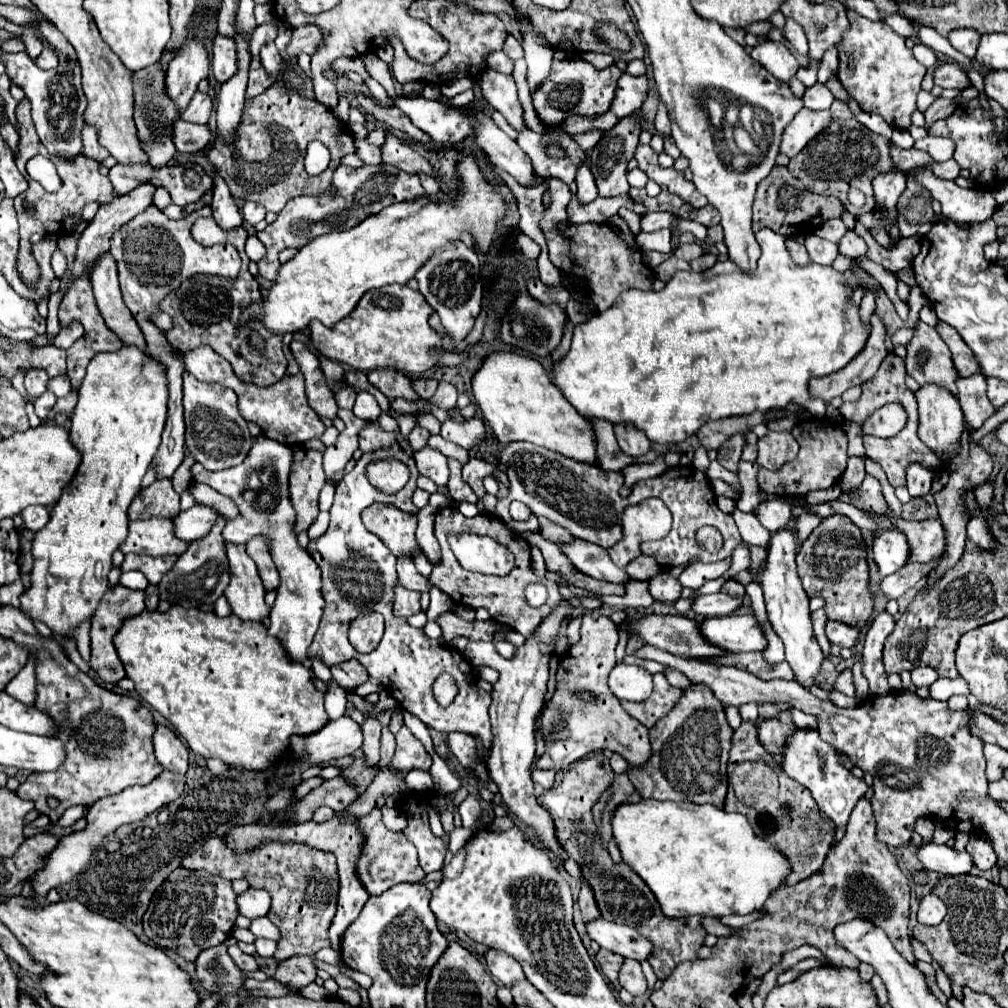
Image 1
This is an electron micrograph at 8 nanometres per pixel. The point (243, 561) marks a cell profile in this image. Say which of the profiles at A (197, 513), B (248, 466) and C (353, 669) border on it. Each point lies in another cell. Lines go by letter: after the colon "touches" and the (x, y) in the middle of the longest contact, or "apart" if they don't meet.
A: apart
B: touches (234, 544)
C: apart

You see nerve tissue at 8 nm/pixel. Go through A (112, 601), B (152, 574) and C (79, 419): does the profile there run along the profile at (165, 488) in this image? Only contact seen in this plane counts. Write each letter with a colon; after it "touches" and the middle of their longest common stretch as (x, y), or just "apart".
A: apart
B: apart
C: touches (131, 503)

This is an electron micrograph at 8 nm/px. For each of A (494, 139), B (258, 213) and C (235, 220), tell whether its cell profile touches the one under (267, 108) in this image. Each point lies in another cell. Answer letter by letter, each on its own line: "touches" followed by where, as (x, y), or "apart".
A: apart
B: touches (258, 203)
C: touches (226, 184)

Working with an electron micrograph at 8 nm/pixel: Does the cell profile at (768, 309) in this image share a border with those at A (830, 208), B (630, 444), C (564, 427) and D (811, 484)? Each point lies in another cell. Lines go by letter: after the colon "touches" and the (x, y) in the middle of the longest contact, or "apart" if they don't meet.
A: touches (772, 230)
B: touches (635, 428)
C: touches (568, 400)
D: touches (819, 418)

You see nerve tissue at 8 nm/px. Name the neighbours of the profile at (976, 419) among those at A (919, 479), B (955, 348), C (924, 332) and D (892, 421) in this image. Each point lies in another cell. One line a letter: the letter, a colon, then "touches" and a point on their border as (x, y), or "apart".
A: apart
B: touches (969, 376)
C: touches (956, 386)
D: apart

